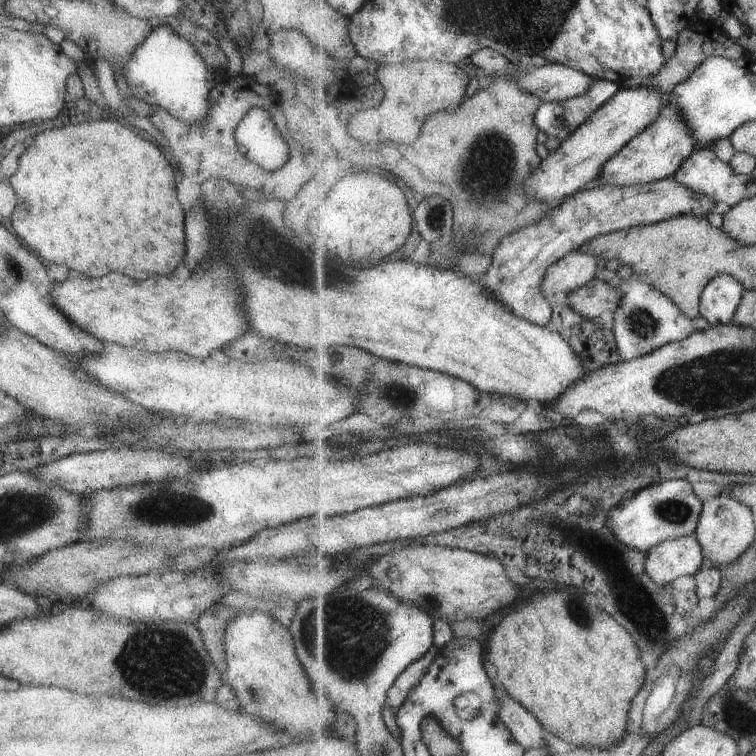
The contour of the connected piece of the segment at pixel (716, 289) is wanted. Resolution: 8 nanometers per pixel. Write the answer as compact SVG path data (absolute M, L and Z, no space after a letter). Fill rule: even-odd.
M719 275L704 290L701 312L714 325L730 325L743 304L746 288L734 276Z

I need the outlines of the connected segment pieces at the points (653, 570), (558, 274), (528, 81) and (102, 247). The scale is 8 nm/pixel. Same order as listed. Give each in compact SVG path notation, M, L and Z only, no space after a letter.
M694 535L669 539L649 553L648 574L662 587L682 576L698 575L705 564L703 545Z
M577 249L555 265L547 275L543 290L547 293L569 294L596 279L600 258Z
M548 64L525 70L522 78L517 79L520 88L540 96L545 102L564 101L583 96L597 82L592 76L564 64Z
M100 118L98 122L84 122L84 124L70 124L64 126L60 130L46 130L42 134L38 134L36 138L32 138L33 143L26 146L24 154L18 160L18 170L10 178L4 178L16 192L18 196L18 204L12 214L12 226L14 226L15 235L22 239L25 244L30 246L32 252L36 252L44 263L58 264L67 266L70 271L76 271L79 274L90 278L98 279L104 274L108 274L110 270L122 272L130 278L144 281L146 278L142 276L152 276L152 274L164 274L164 276L172 277L174 271L180 264L184 262L186 254L185 246L185 211L183 210L177 198L176 182L174 175L177 169L170 164L166 158L164 151L150 140L140 138L134 130L130 130L128 126L120 124L116 118L108 118L104 120Z

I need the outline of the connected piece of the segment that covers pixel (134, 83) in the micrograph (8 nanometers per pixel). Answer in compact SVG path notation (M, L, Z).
M166 24L150 32L132 60L123 65L123 75L134 98L165 108L171 116L190 126L205 120L208 92L219 84L196 48Z

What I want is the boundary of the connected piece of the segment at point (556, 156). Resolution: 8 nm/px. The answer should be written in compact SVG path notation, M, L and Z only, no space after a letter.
M622 88L604 107L595 113L562 147L544 160L527 181L527 194L534 201L558 206L582 190L597 185L605 172L605 165L649 128L662 115L669 98L656 88Z

